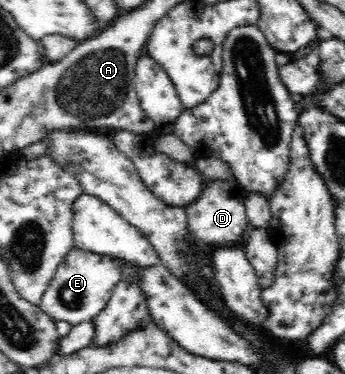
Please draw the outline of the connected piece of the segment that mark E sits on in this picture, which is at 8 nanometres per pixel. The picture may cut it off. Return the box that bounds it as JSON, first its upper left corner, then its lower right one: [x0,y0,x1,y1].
[41,248,121,326]

